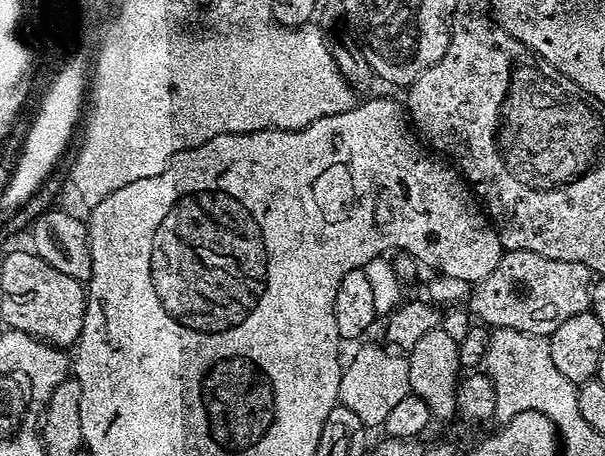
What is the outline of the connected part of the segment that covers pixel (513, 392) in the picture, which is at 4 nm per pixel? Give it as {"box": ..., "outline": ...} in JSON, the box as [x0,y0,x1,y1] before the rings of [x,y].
{"box":[484,328,579,424],"outline":[[[497,328],[491,331],[484,365],[488,376],[496,387],[495,421],[503,424],[516,414],[536,412],[554,421],[558,412],[574,408],[574,400],[579,400],[579,387],[561,374],[553,365],[550,342],[547,337],[526,335],[516,330]]]}

